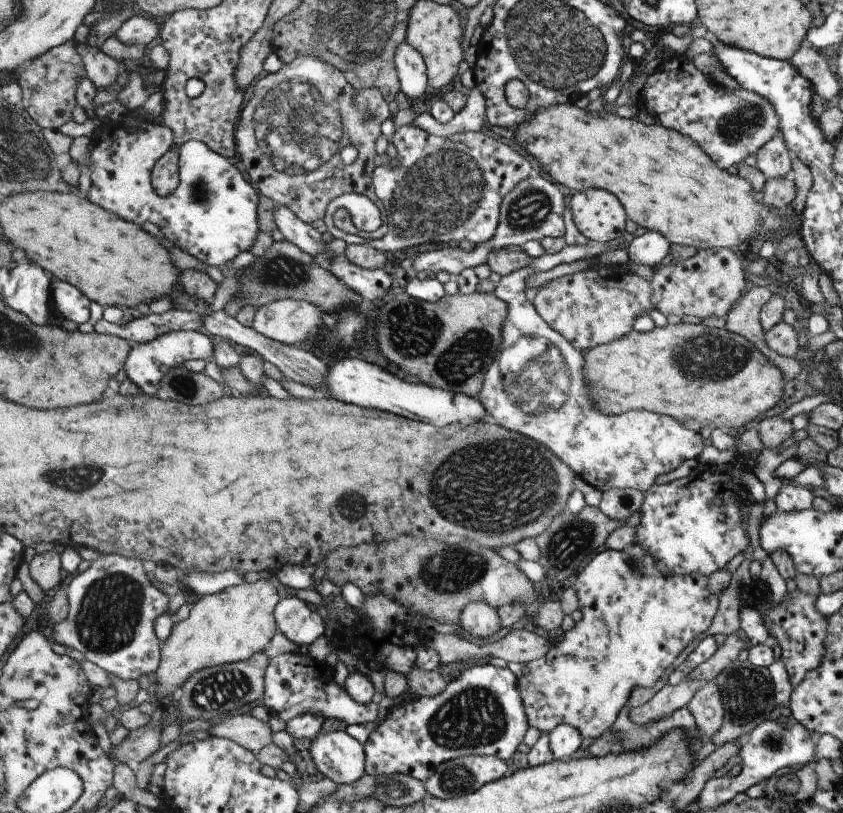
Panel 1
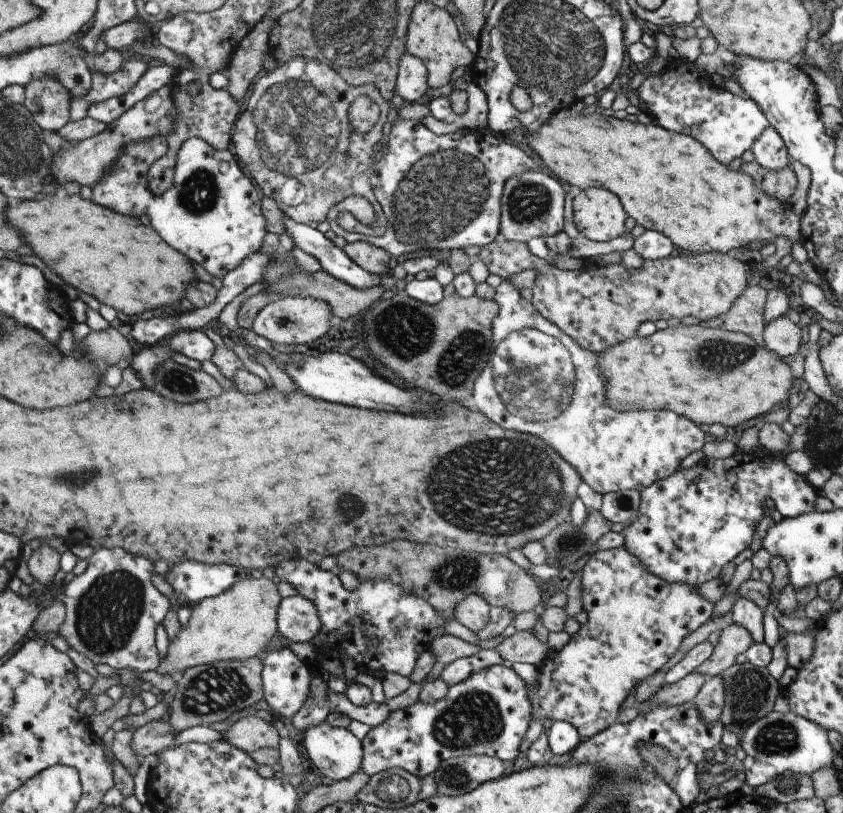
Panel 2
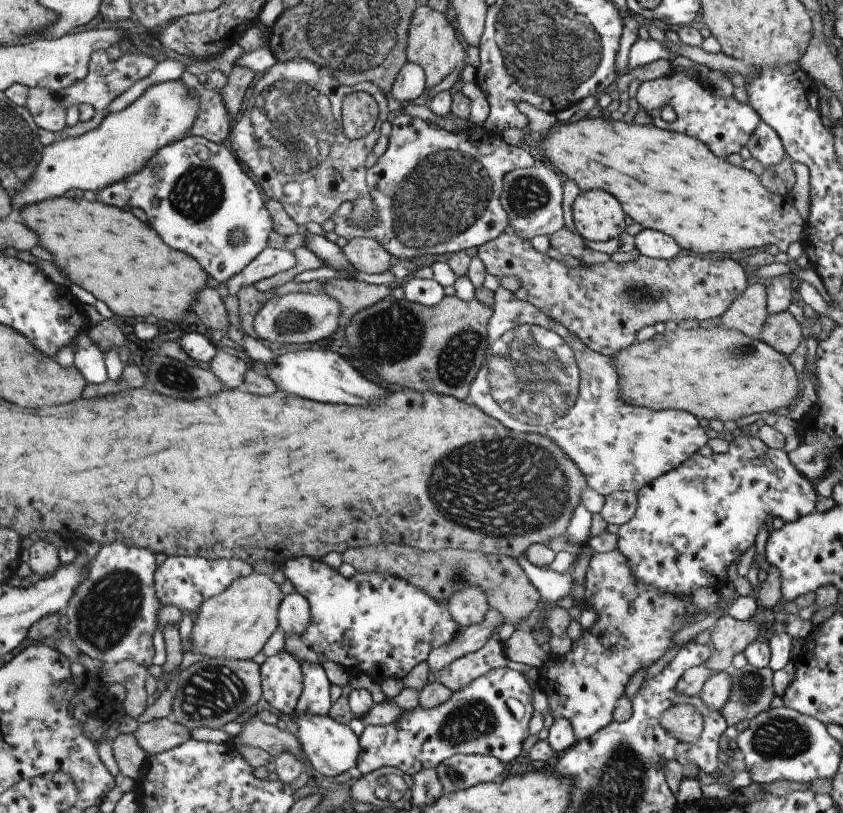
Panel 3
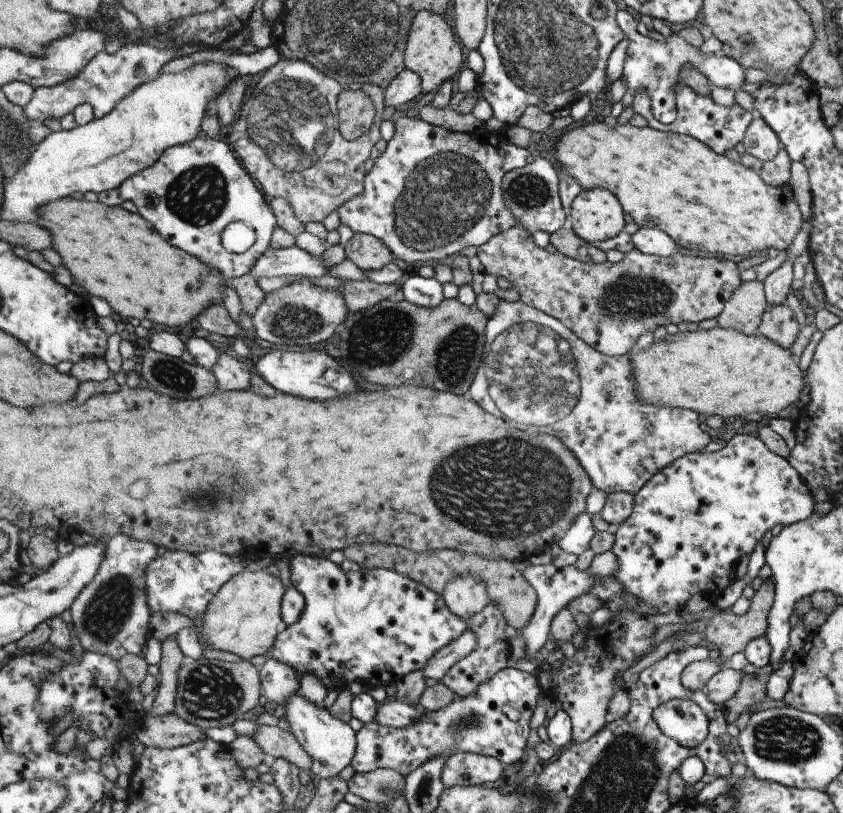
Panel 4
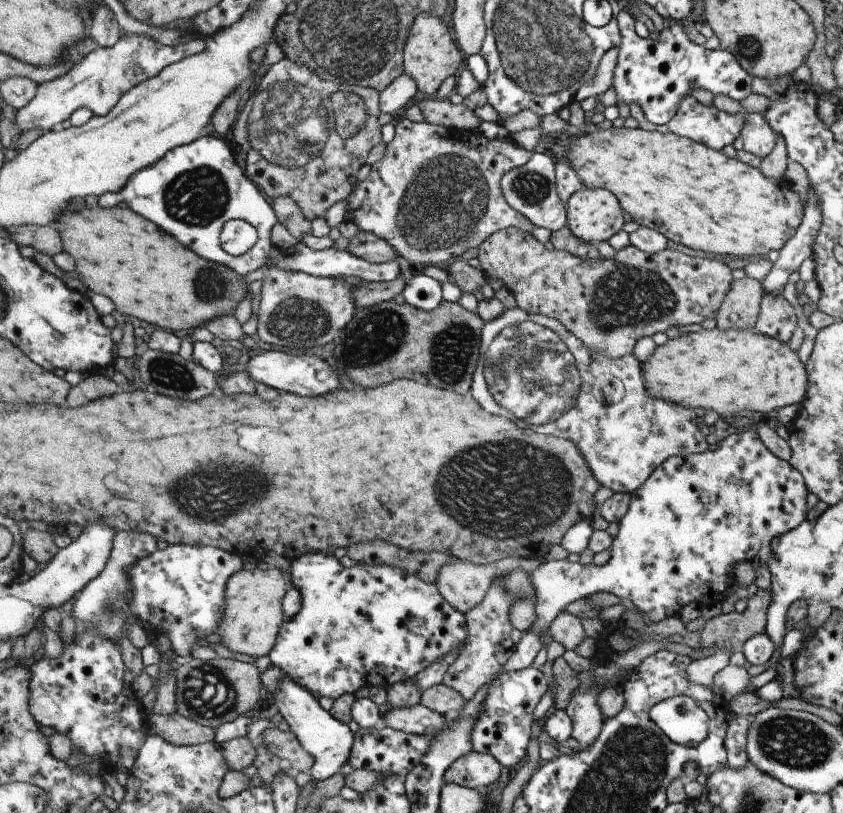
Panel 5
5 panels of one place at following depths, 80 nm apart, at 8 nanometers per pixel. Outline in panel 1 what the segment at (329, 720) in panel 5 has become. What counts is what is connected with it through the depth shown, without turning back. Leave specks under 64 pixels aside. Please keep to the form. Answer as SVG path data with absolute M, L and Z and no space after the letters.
M345 731L330 732L324 735L319 732L311 740L309 752L317 770L337 785L351 784L365 774L365 748Z

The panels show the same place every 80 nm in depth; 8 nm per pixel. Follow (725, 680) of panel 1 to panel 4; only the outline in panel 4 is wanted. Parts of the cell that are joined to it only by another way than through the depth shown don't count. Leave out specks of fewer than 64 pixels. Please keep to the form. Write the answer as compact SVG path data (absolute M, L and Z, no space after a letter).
M751 664L743 667L743 676L740 678L735 694L721 705L727 724L733 723L745 708L751 708L765 698L765 682L771 674L770 664L761 669L754 668Z

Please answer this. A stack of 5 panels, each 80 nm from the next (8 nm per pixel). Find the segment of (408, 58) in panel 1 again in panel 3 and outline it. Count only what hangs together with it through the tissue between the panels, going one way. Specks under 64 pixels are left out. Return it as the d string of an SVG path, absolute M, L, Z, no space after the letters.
M406 60L394 76L388 96L398 100L400 104L408 104L411 100L419 98L425 88L423 69L418 64Z

